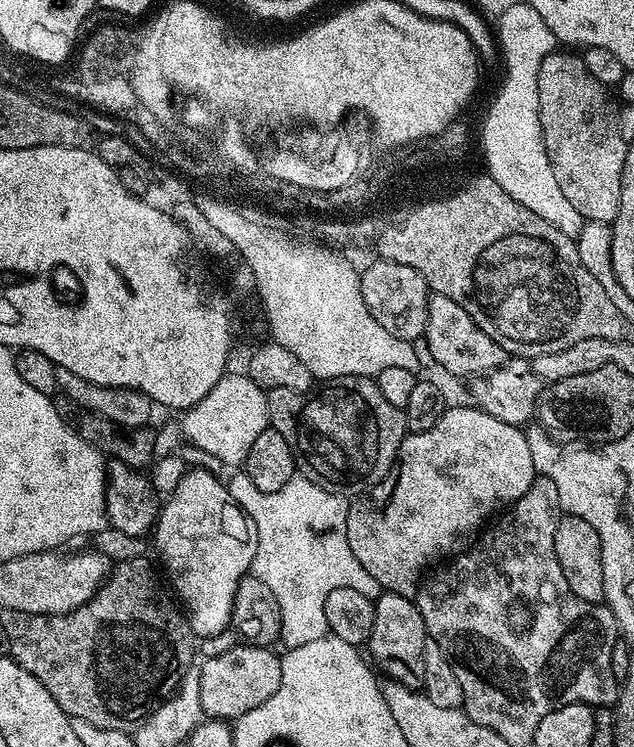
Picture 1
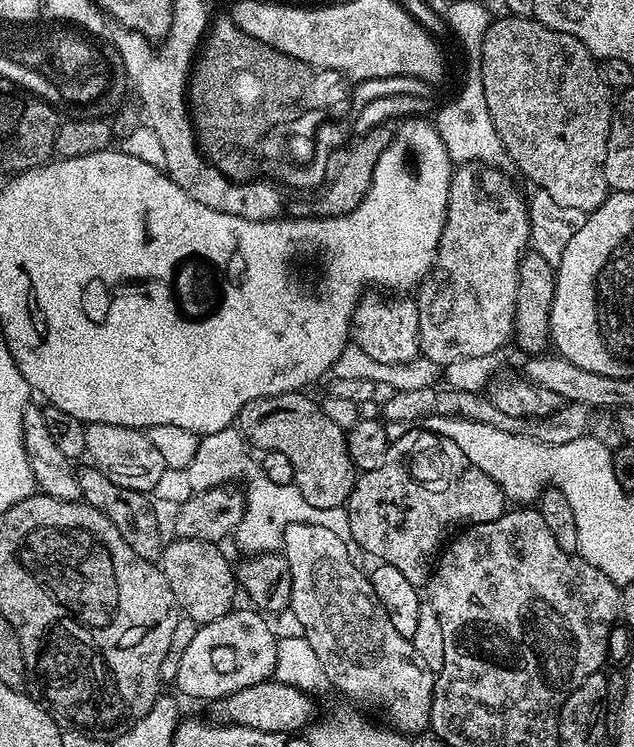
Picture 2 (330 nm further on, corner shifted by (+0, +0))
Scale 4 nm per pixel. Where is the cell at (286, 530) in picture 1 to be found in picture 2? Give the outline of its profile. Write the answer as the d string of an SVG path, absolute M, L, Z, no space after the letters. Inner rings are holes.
M239 427L223 428L200 440L196 456L187 469L194 492L223 488L233 482L240 482L236 480L244 476L245 482L248 483L248 488L246 487L244 492L244 516L234 533L234 541L236 540L237 546L244 551L244 554L279 553L284 542L285 530L292 524L306 522L326 526L326 530L334 530L334 534L338 534L338 538L346 542L348 553L354 563L358 565L365 563L366 553L362 550L362 546L358 546L358 542L354 542L354 534L350 534L350 518L344 508L310 506L310 502L302 498L295 483L277 486L276 483L270 482L270 478L264 476L264 471L258 466L254 456L252 460L251 454L253 455Z

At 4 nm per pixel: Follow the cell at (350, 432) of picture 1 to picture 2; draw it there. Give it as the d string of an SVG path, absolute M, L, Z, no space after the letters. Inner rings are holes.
M287 392L250 402L238 417L240 433L253 449L286 454L286 458L290 458L290 466L294 466L295 486L310 506L344 508L358 475L348 453L348 437L345 429L326 418L317 401L315 404L304 395L308 394Z

